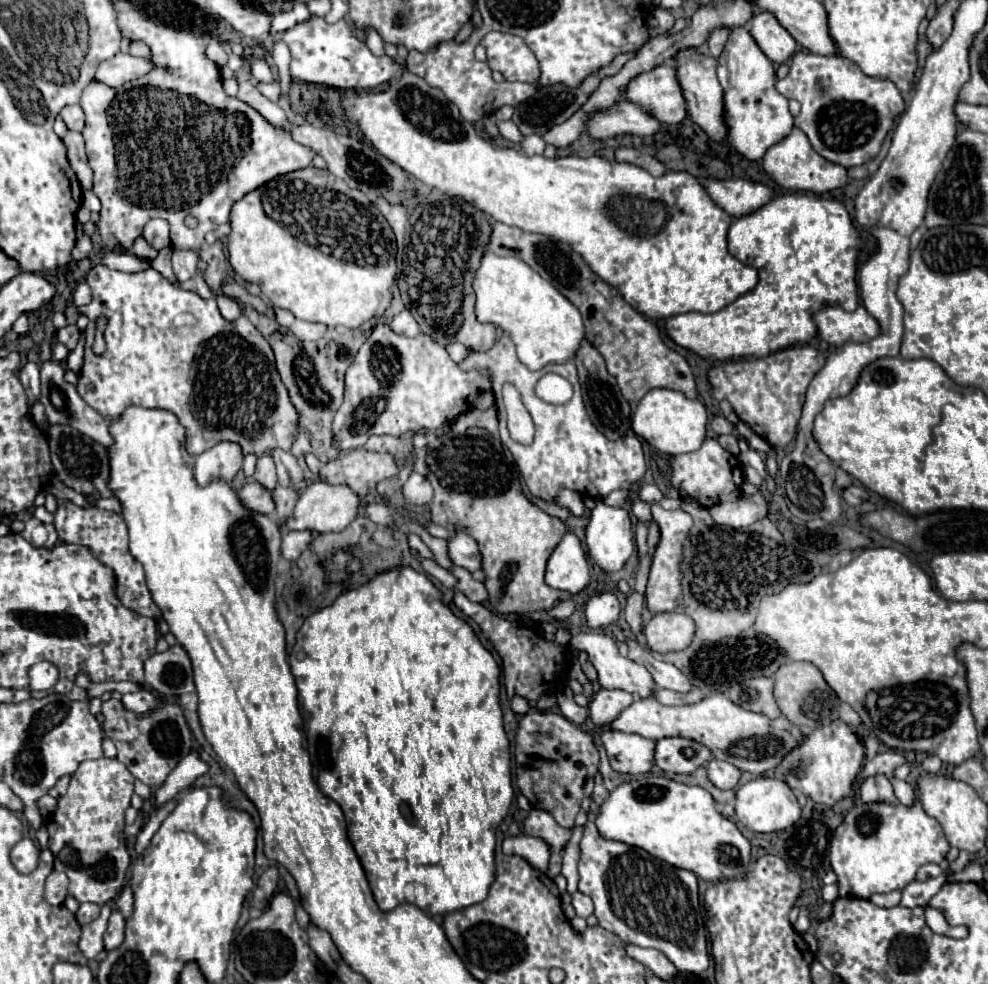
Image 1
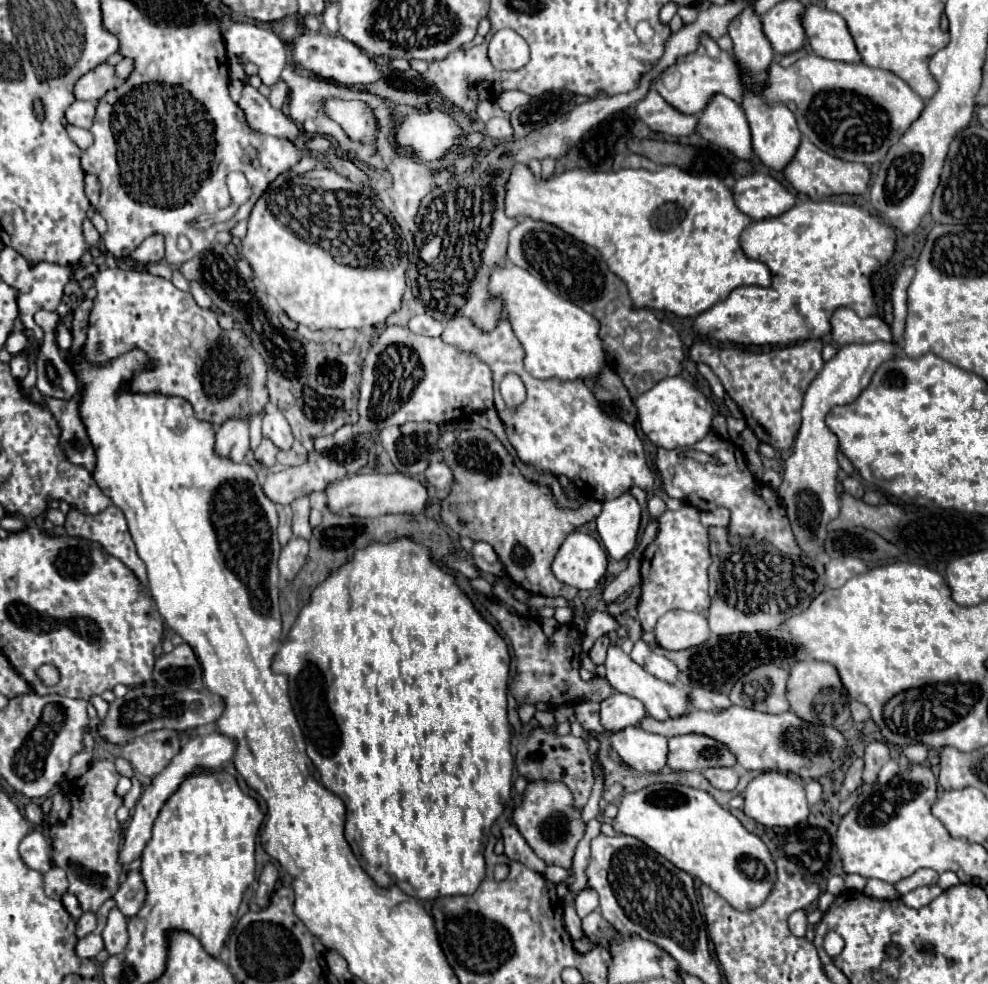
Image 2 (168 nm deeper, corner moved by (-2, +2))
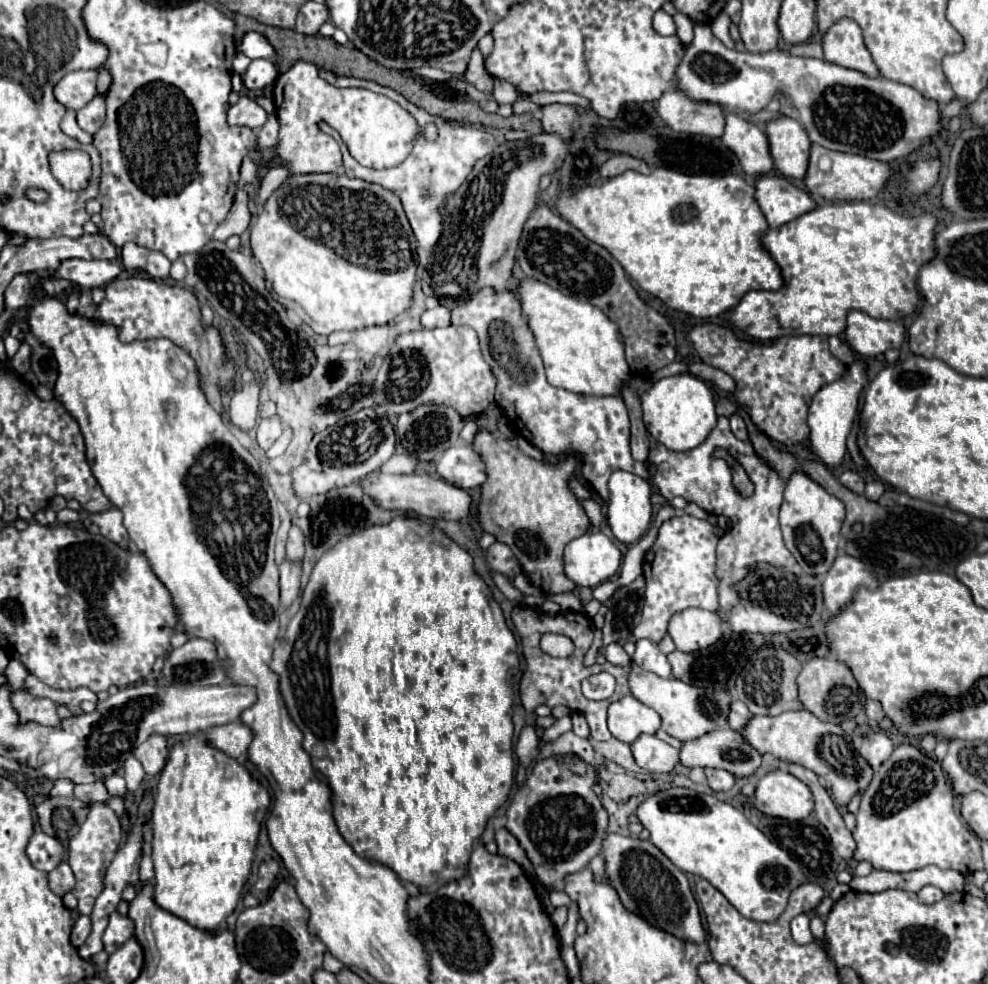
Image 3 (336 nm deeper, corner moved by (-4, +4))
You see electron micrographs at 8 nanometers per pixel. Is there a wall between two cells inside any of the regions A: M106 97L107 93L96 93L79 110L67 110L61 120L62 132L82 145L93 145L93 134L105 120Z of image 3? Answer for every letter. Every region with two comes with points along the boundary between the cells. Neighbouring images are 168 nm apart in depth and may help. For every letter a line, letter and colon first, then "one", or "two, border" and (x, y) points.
A: two, border (76, 111), (75, 120), (77, 124), (92, 135)

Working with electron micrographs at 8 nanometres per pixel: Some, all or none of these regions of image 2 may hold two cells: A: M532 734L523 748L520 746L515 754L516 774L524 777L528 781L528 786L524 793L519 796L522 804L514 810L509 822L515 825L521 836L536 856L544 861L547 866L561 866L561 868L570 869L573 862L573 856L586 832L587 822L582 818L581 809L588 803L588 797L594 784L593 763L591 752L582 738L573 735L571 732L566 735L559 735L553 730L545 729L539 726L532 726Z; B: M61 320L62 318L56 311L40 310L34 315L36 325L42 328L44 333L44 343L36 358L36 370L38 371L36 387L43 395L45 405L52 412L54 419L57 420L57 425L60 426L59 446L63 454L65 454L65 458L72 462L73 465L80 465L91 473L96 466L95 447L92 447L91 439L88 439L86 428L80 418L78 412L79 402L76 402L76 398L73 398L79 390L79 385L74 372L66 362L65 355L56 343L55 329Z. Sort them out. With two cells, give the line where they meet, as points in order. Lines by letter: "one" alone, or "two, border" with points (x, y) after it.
A: two, border (528, 783), (541, 779), (561, 781), (571, 792), (572, 803), (580, 809)
B: two, border (44, 397), (58, 397), (72, 398)

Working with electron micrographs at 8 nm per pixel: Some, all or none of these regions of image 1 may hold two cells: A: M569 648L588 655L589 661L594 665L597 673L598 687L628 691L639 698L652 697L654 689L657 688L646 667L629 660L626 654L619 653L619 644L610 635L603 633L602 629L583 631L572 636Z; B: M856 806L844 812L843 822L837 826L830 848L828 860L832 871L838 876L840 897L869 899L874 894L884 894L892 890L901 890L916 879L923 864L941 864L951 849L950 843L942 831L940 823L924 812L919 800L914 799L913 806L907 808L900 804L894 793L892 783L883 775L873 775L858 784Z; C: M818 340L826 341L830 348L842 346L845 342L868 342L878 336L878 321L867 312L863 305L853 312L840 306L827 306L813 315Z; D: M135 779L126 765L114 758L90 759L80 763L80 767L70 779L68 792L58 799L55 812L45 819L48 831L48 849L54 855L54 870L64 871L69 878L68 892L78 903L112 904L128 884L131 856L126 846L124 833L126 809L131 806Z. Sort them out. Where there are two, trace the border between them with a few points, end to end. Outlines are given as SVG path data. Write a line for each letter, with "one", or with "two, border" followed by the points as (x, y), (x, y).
A: one
B: two, border (857, 799), (865, 803), (875, 801), (891, 804), (898, 803)
C: one
D: one

